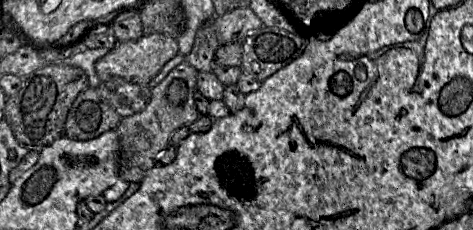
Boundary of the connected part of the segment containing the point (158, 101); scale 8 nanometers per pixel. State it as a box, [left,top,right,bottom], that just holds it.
[116,61,200,183]

